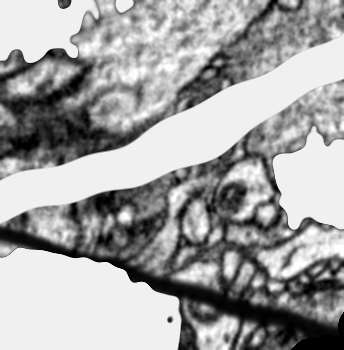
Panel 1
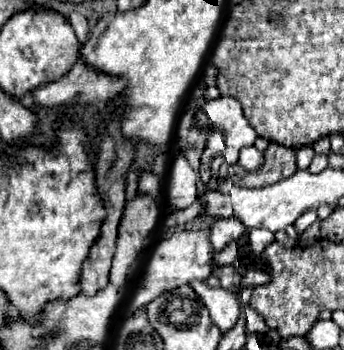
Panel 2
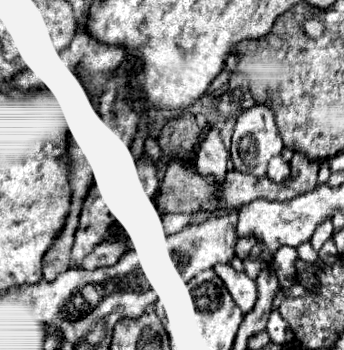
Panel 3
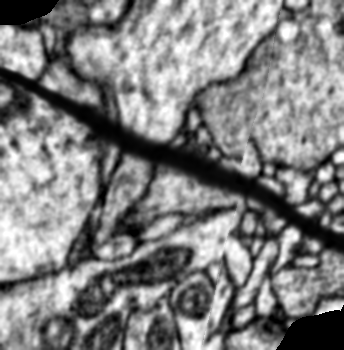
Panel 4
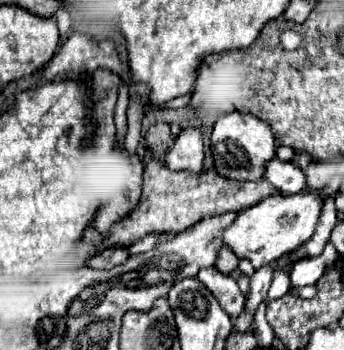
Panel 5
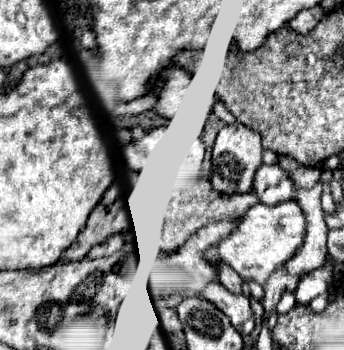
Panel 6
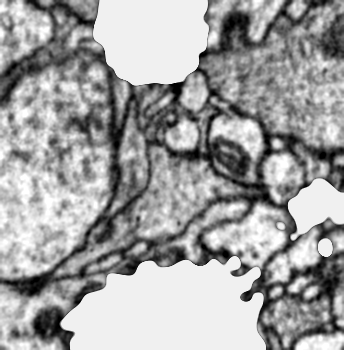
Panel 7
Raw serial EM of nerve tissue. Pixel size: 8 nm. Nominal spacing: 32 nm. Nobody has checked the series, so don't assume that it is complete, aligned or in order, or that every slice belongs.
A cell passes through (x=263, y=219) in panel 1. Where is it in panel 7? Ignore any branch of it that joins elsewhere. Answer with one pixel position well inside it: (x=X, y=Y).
(x=283, y=178)

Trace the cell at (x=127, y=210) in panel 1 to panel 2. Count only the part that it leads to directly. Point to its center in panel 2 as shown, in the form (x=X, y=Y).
(x=148, y=183)

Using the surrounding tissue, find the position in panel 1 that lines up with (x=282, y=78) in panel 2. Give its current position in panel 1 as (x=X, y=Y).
(x=303, y=122)

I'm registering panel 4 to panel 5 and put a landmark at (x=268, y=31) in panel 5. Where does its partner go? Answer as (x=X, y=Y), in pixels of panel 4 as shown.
(x=262, y=52)

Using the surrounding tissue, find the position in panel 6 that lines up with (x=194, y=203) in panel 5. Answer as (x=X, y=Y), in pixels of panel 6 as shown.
(x=189, y=216)

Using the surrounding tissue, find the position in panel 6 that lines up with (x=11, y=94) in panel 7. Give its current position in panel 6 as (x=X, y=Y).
(x=18, y=81)

